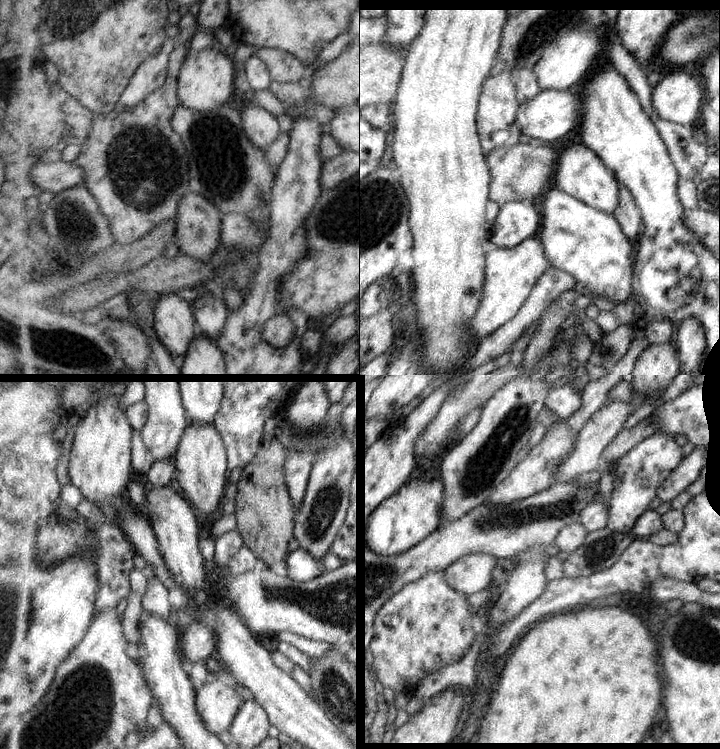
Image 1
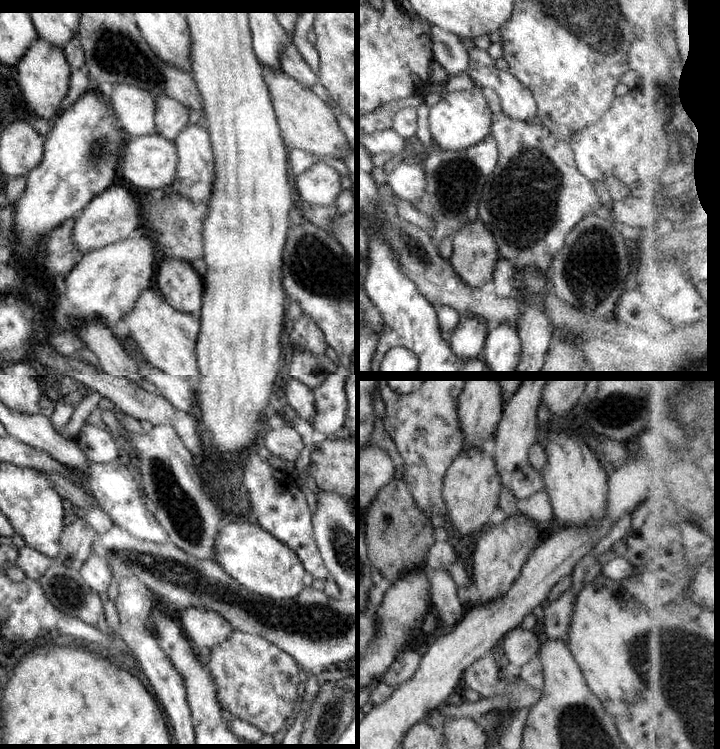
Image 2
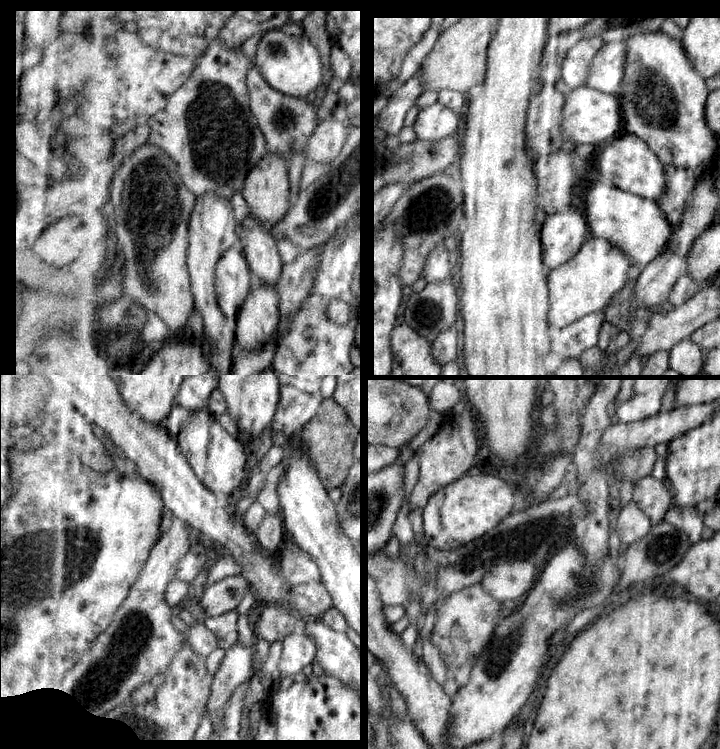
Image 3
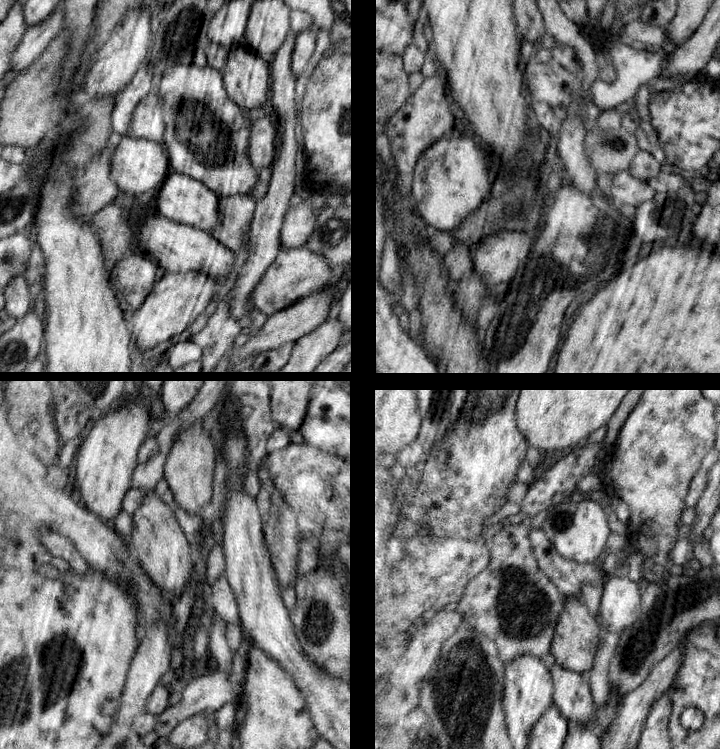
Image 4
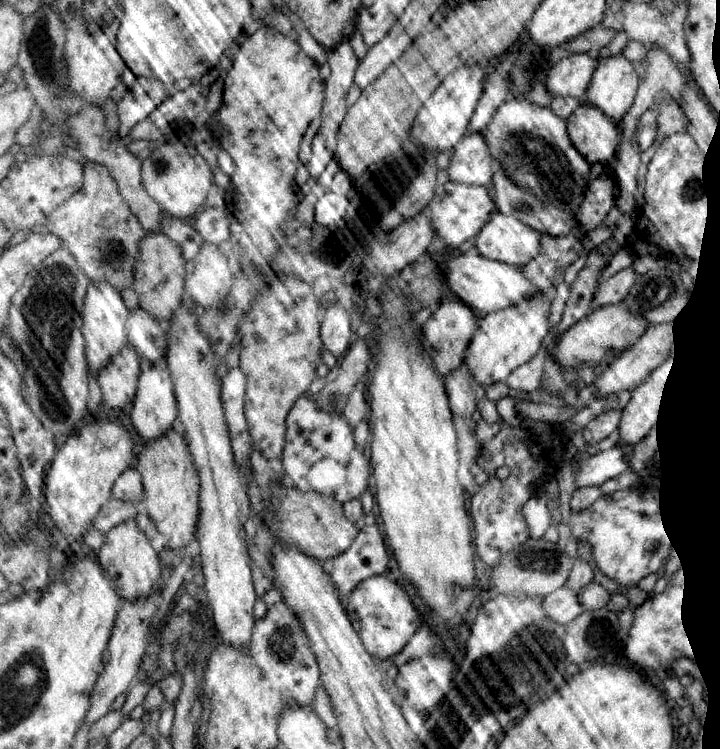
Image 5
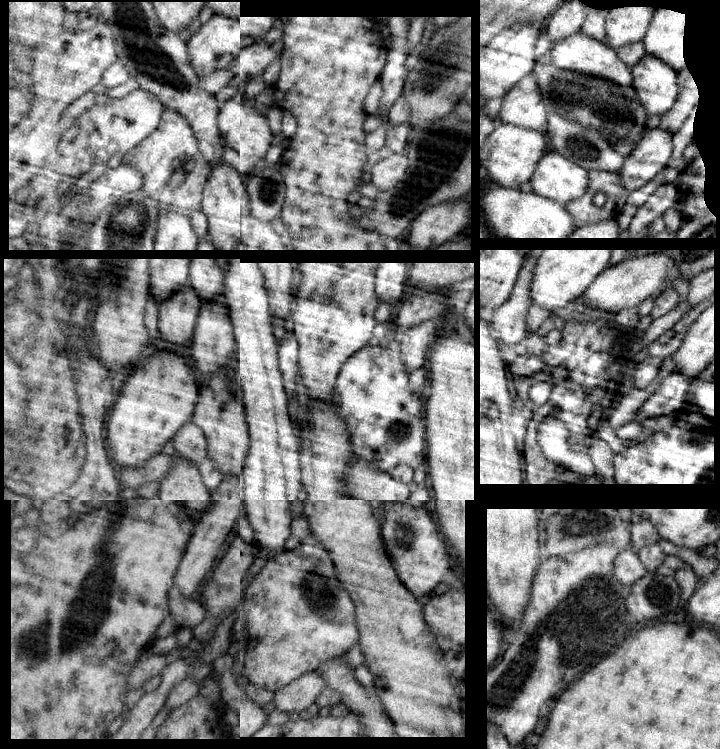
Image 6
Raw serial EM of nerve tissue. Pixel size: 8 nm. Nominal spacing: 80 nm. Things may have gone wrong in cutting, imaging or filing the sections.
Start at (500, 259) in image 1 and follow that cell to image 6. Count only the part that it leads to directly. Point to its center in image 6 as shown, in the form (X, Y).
(566, 269)

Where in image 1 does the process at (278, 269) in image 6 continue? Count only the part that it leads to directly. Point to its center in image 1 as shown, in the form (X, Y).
(263, 128)

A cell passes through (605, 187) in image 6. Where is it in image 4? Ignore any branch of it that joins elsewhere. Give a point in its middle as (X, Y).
(237, 212)

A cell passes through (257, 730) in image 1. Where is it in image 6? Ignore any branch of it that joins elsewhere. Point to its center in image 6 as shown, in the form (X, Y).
(303, 693)

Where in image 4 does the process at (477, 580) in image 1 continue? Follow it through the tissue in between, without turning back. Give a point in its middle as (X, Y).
(500, 258)

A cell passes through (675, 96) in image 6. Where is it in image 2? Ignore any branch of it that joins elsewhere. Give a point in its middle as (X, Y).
(42, 74)

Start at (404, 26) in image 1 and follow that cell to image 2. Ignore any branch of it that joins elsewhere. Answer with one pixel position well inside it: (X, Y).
(266, 39)

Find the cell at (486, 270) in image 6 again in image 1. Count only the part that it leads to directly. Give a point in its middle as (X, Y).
(515, 222)

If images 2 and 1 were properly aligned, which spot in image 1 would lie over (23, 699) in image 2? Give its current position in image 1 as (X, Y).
(648, 645)

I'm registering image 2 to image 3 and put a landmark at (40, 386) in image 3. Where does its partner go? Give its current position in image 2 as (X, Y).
(681, 482)

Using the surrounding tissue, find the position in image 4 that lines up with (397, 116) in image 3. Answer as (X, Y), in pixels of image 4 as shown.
(686, 550)

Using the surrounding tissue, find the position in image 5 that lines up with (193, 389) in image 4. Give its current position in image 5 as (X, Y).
(167, 429)

